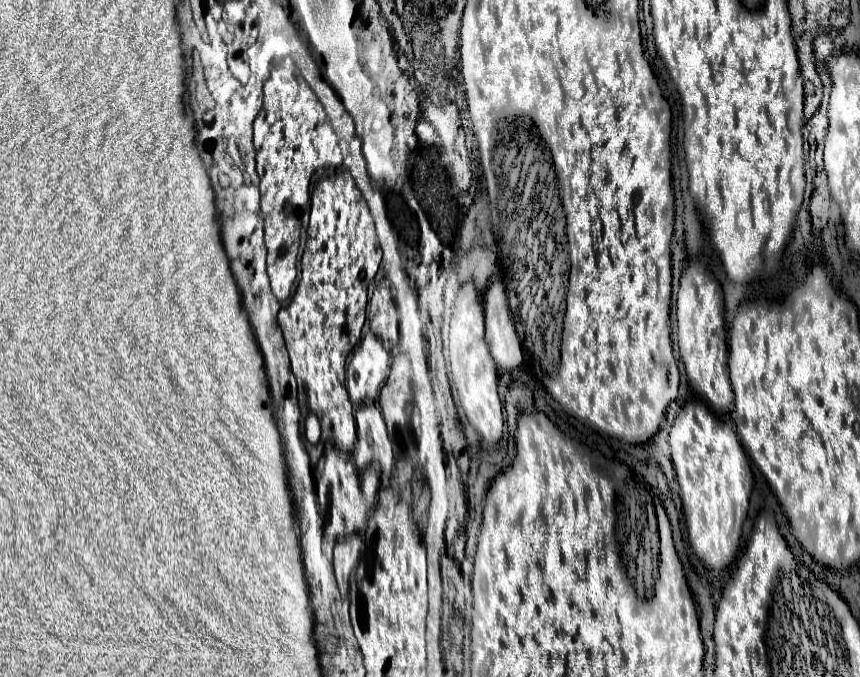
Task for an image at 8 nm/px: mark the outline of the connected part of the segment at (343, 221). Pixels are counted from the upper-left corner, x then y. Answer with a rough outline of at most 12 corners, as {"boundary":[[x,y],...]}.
{"boundary":[[348,170],[314,186],[280,308],[304,414],[354,424],[346,358],[382,250]]}

